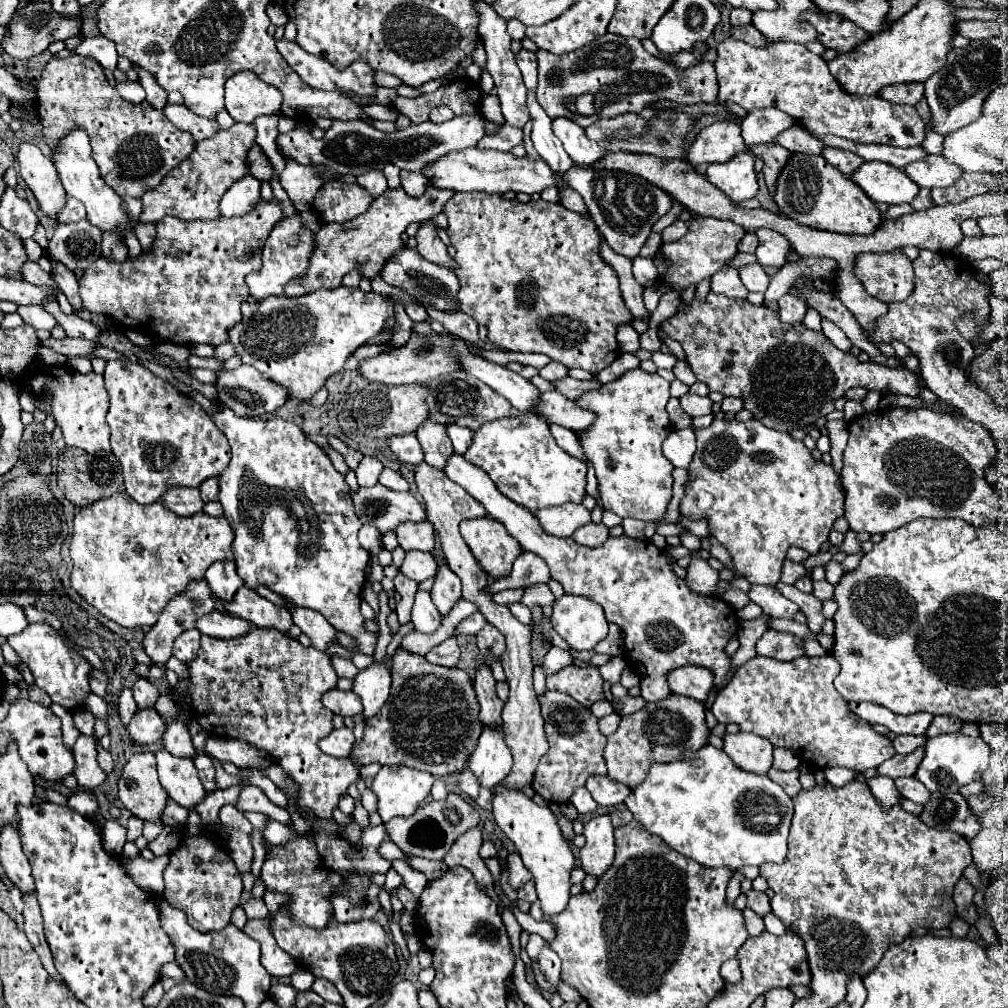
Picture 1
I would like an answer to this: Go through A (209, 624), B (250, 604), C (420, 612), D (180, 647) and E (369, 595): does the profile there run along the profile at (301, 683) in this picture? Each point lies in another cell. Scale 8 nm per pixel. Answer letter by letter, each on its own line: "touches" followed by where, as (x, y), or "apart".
A: touches (225, 638)
B: touches (269, 628)
C: apart
D: touches (197, 651)
E: apart

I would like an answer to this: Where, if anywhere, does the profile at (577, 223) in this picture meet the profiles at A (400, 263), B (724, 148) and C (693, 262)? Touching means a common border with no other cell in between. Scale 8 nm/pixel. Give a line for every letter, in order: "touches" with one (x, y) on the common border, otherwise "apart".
A: touches (458, 289)
B: apart
C: apart

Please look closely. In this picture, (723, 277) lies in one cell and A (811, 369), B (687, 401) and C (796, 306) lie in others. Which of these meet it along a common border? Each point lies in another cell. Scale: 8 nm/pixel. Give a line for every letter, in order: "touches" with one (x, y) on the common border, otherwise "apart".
A: touches (727, 296)
B: apart
C: apart

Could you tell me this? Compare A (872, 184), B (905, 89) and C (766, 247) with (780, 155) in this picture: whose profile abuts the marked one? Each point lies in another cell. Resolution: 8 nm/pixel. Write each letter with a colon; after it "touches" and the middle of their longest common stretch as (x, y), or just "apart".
A: apart
B: apart
C: apart

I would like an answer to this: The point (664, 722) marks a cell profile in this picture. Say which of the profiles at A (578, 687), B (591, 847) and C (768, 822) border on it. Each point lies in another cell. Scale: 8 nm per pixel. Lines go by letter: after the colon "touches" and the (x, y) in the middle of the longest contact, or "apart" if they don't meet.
A: apart
B: apart
C: touches (668, 762)

